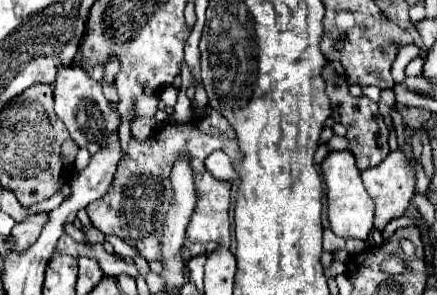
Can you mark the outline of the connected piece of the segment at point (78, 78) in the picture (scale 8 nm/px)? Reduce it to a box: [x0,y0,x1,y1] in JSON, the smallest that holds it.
[54,66,120,154]

